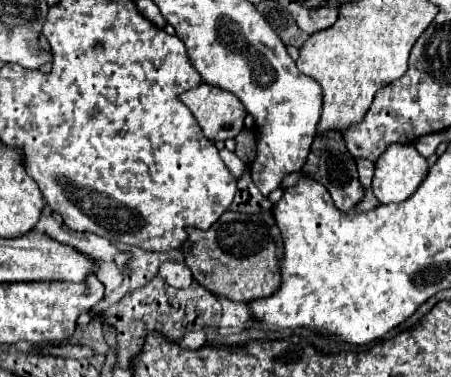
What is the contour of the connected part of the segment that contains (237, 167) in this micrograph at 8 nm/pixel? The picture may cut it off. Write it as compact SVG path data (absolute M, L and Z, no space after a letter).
M227 148L221 150L221 158L225 160L225 166L229 168L229 172L231 172L237 180L239 180L239 178L243 176L243 172L247 170L247 164L245 164L245 162L235 154L235 152L229 152Z

